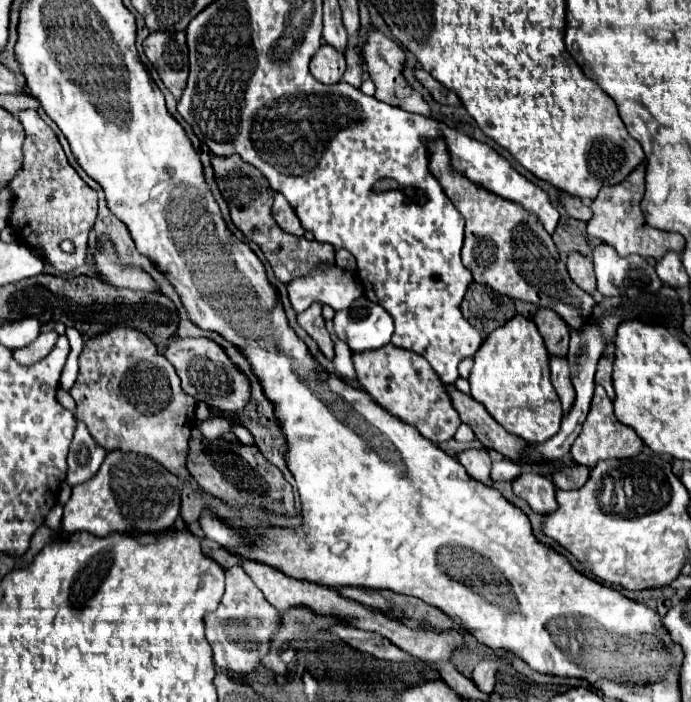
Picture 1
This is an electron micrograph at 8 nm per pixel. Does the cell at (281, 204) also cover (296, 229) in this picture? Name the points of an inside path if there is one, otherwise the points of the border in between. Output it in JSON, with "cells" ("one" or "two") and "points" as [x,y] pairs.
{"cells":"one","points":[[289,217]]}

